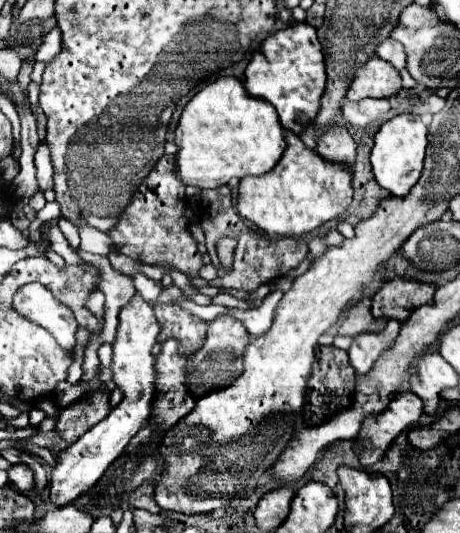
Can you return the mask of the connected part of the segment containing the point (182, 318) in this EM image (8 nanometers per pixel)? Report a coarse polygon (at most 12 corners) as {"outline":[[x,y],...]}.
{"outline":[[155,305],[159,343],[175,337],[183,353],[205,343],[207,323],[179,309]]}

